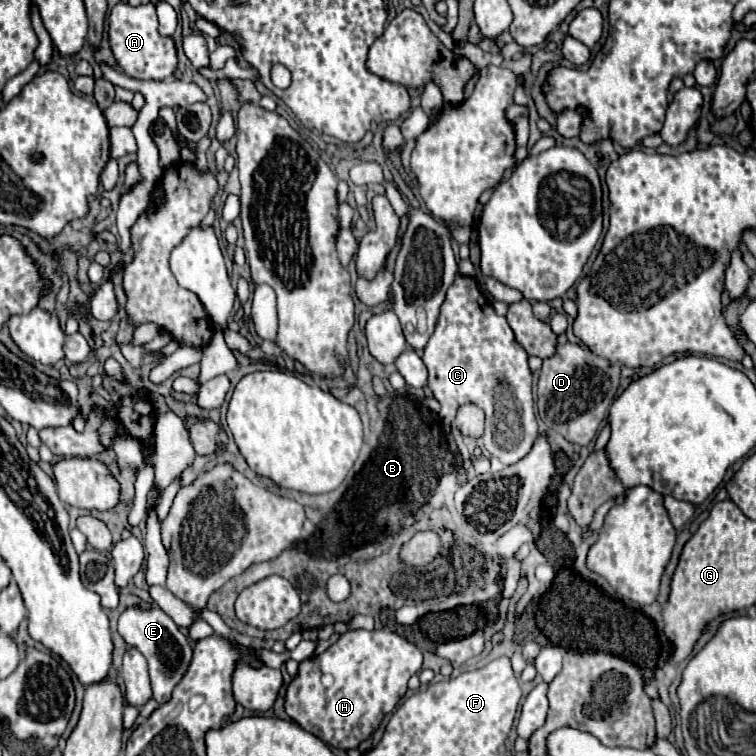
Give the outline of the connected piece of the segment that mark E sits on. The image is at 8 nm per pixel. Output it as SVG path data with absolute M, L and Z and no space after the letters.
M128 606L118 618L118 634L126 640L128 646L138 648L142 652L142 656L146 658L154 700L160 704L168 702L174 686L182 680L182 676L188 670L188 664L192 660L192 648L190 648L188 636L182 634L180 628L174 624L174 620L158 606L152 606L152 608Z

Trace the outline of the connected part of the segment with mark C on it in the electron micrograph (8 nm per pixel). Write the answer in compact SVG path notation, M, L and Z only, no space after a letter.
M456 272L456 280L440 306L440 316L422 360L428 368L428 388L440 402L438 416L444 424L454 420L462 404L472 402L486 414L484 448L492 456L510 466L530 452L538 436L538 424L530 388L532 372L528 368L528 354L516 342L508 320L496 314L472 276Z

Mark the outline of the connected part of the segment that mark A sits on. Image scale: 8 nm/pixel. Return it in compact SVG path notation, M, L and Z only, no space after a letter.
M118 2L112 8L108 22L110 22L110 28L108 28L110 48L116 58L116 64L122 68L124 74L136 80L164 80L174 74L176 64L178 64L174 42L172 38L162 38L158 34L156 6L152 2L146 6L138 6L138 8L126 2Z

